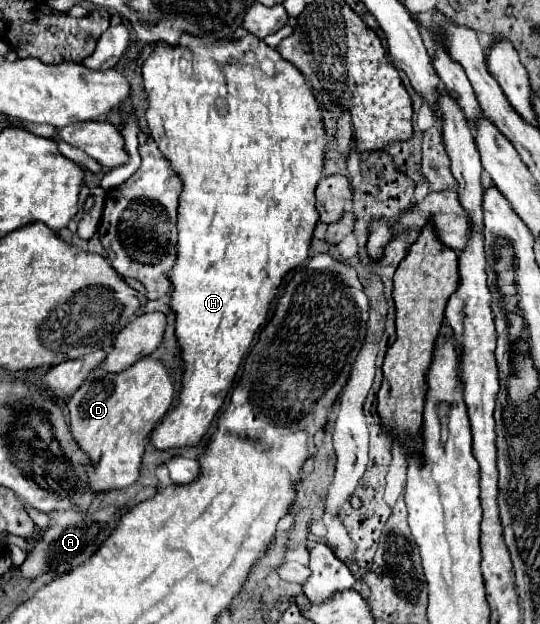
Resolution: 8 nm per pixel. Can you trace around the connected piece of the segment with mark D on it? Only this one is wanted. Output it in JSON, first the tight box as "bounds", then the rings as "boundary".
{"bounds":[69,357,175,491],"boundary":[[[143,357],[131,367],[127,367],[121,373],[107,373],[103,379],[89,377],[69,399],[69,425],[71,425],[71,435],[73,439],[83,447],[83,451],[89,455],[93,463],[93,491],[111,491],[111,489],[121,489],[131,485],[139,477],[139,465],[141,457],[149,439],[149,431],[165,417],[173,403],[175,387],[171,381],[171,371],[167,365],[163,365],[155,357]]]}

